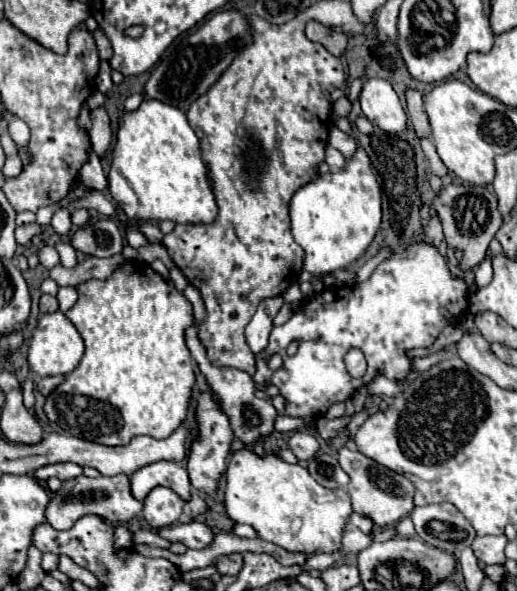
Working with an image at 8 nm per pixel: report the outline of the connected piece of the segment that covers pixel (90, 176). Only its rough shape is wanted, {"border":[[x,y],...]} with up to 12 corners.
{"border":[[93,151],[81,167],[79,181],[85,187],[105,191],[101,161]]}

